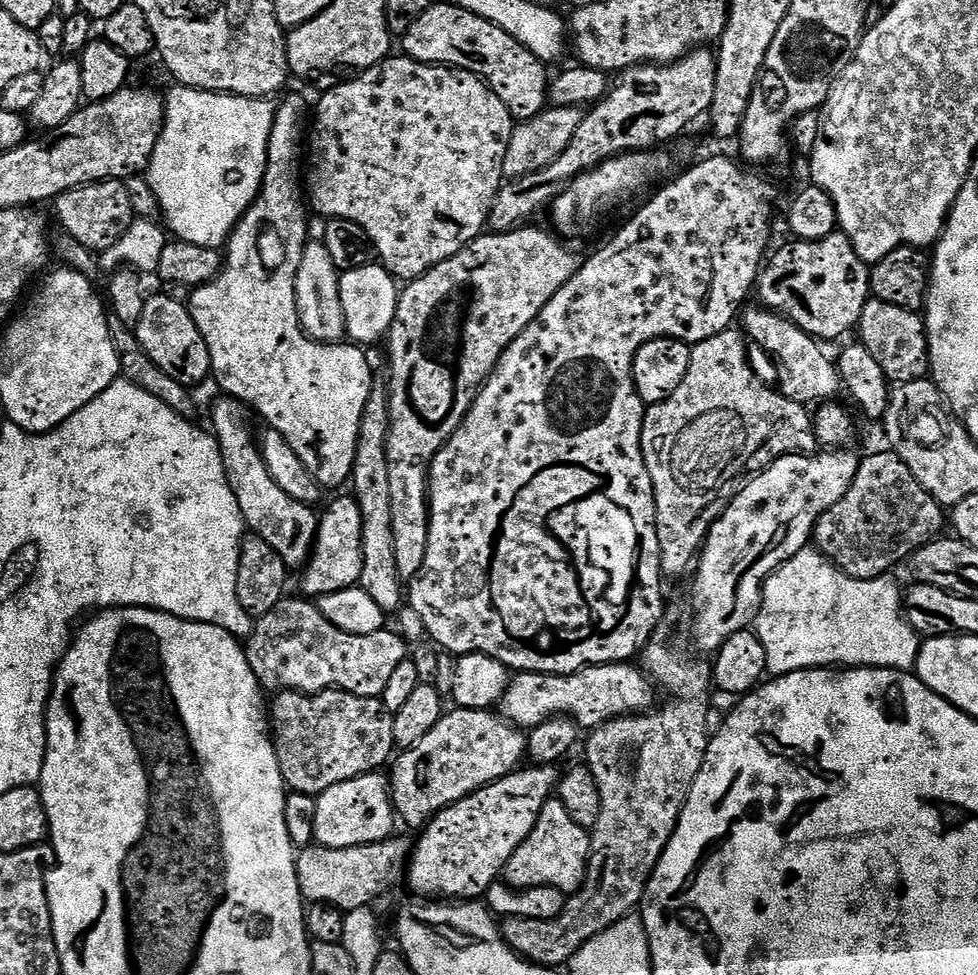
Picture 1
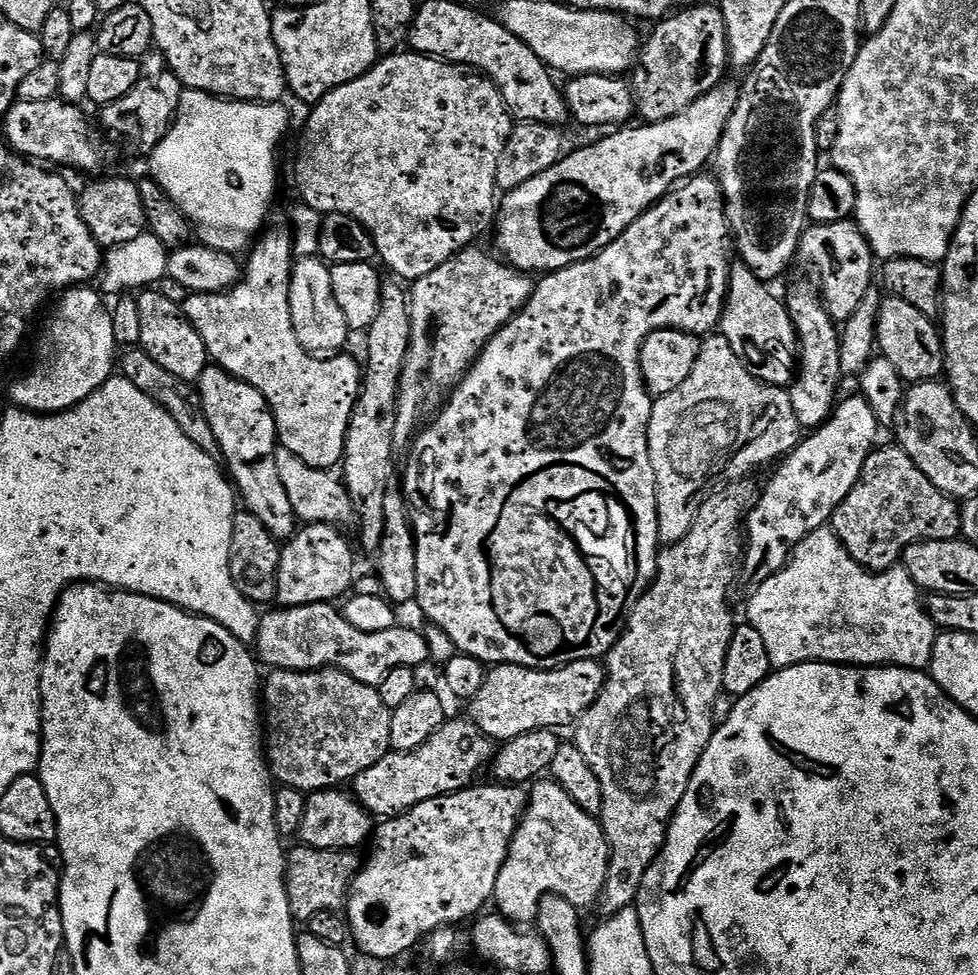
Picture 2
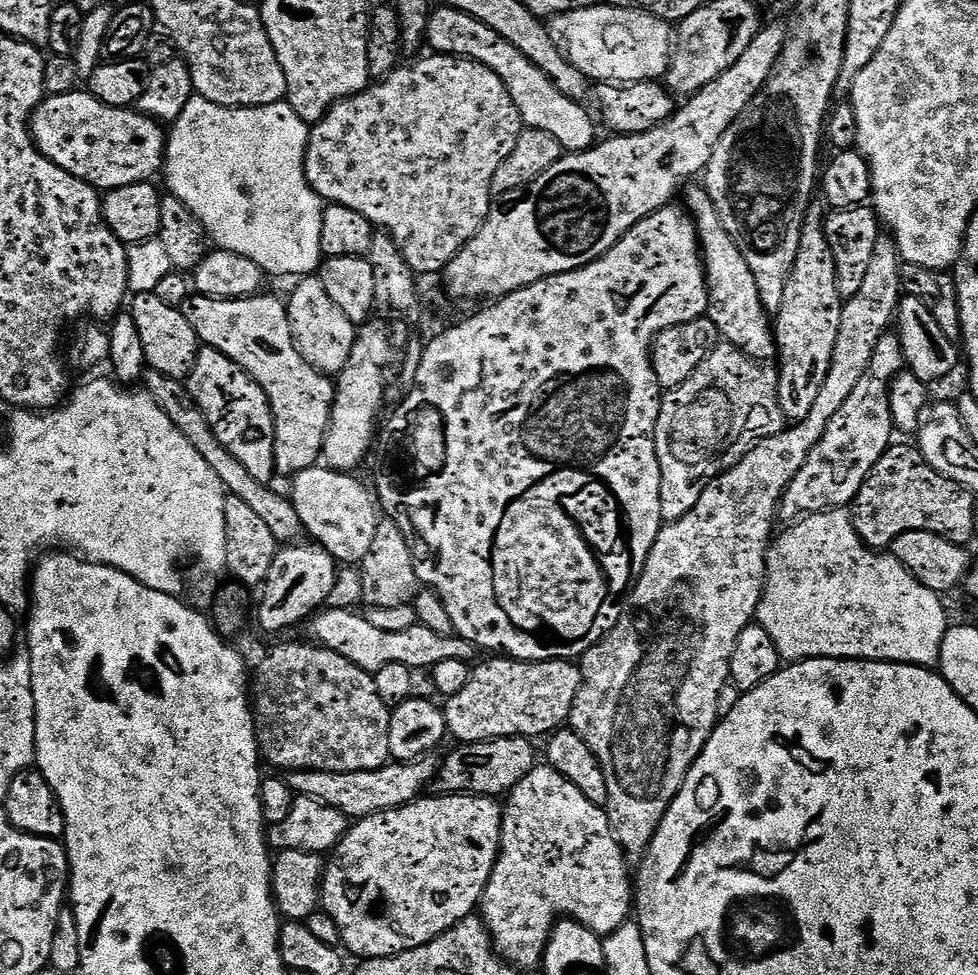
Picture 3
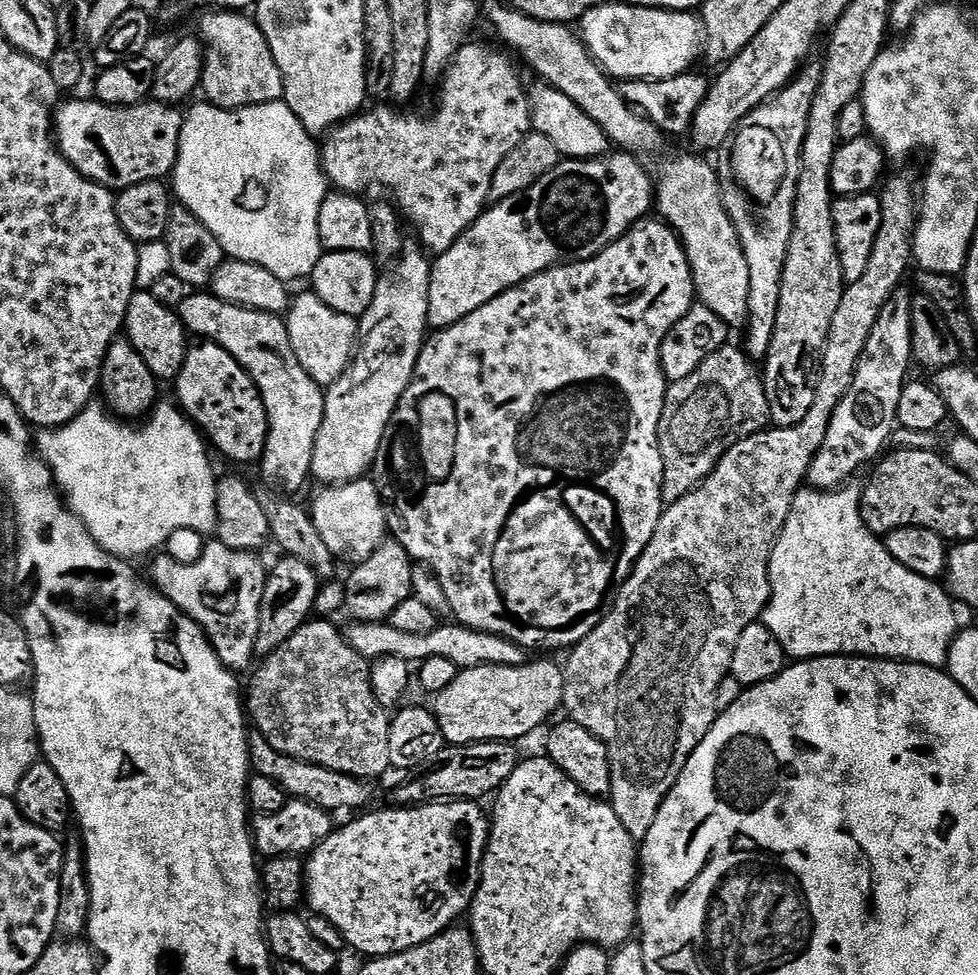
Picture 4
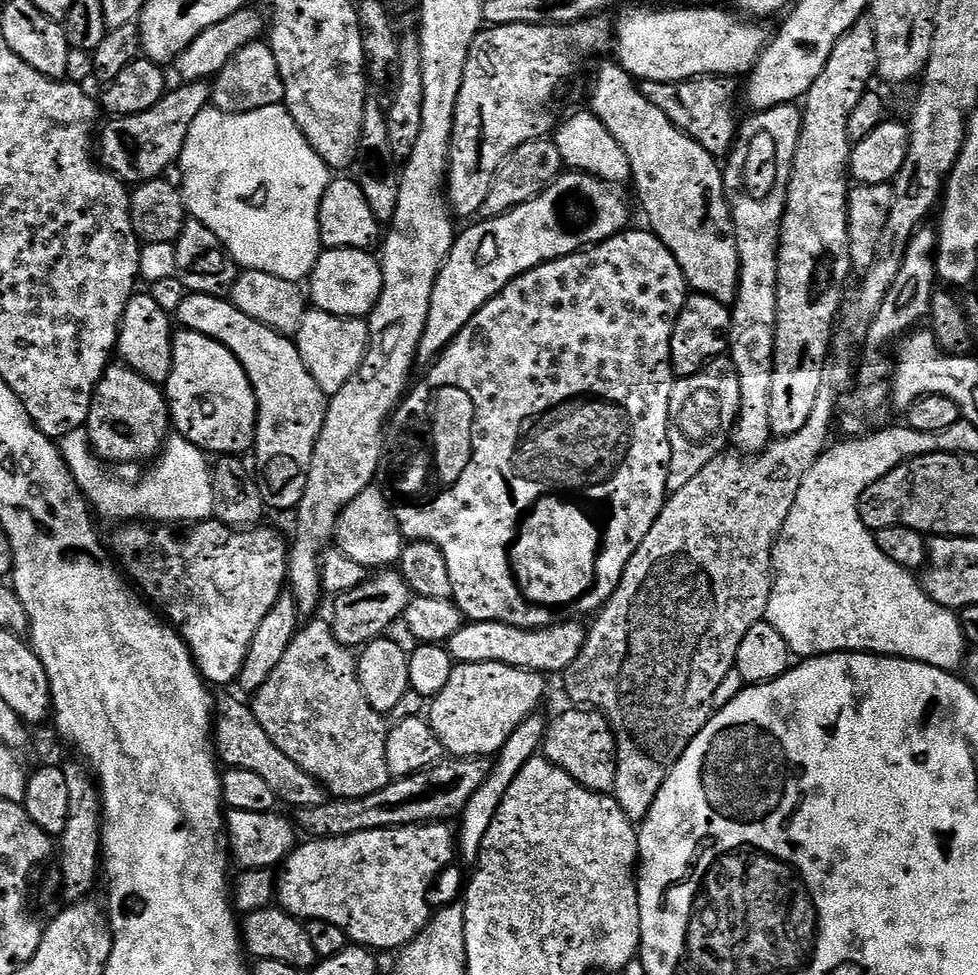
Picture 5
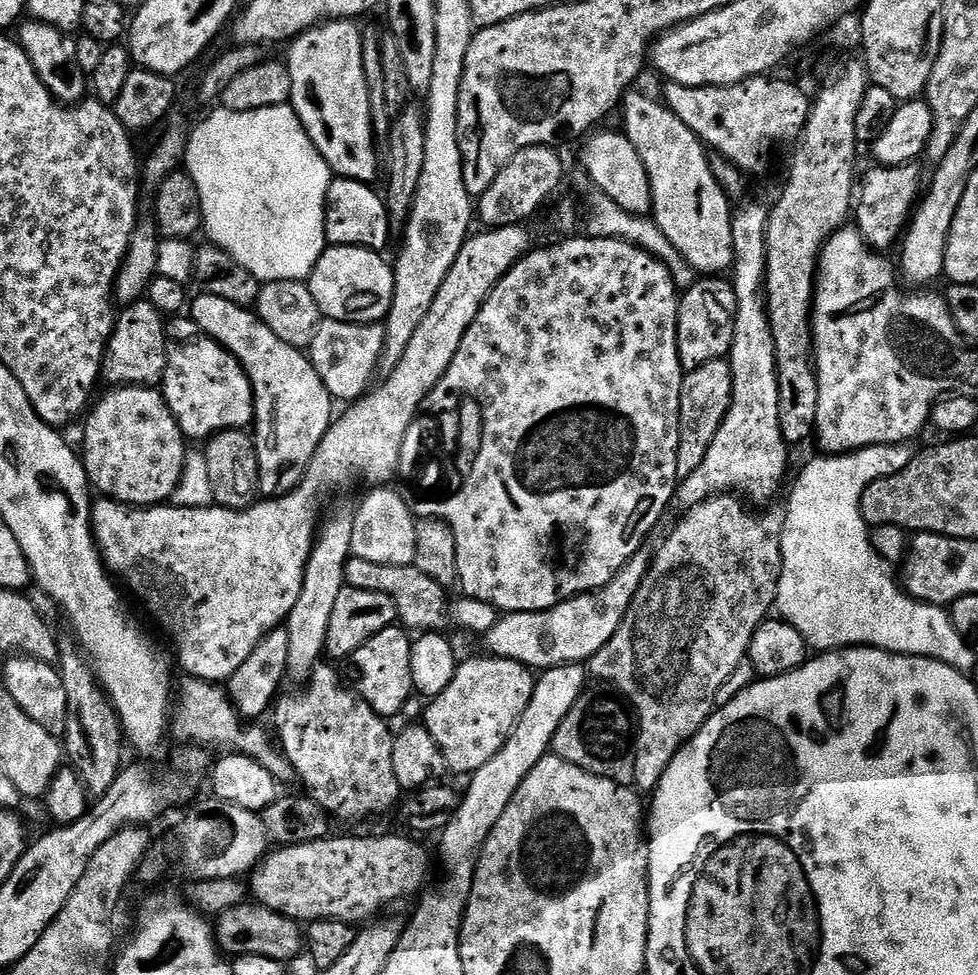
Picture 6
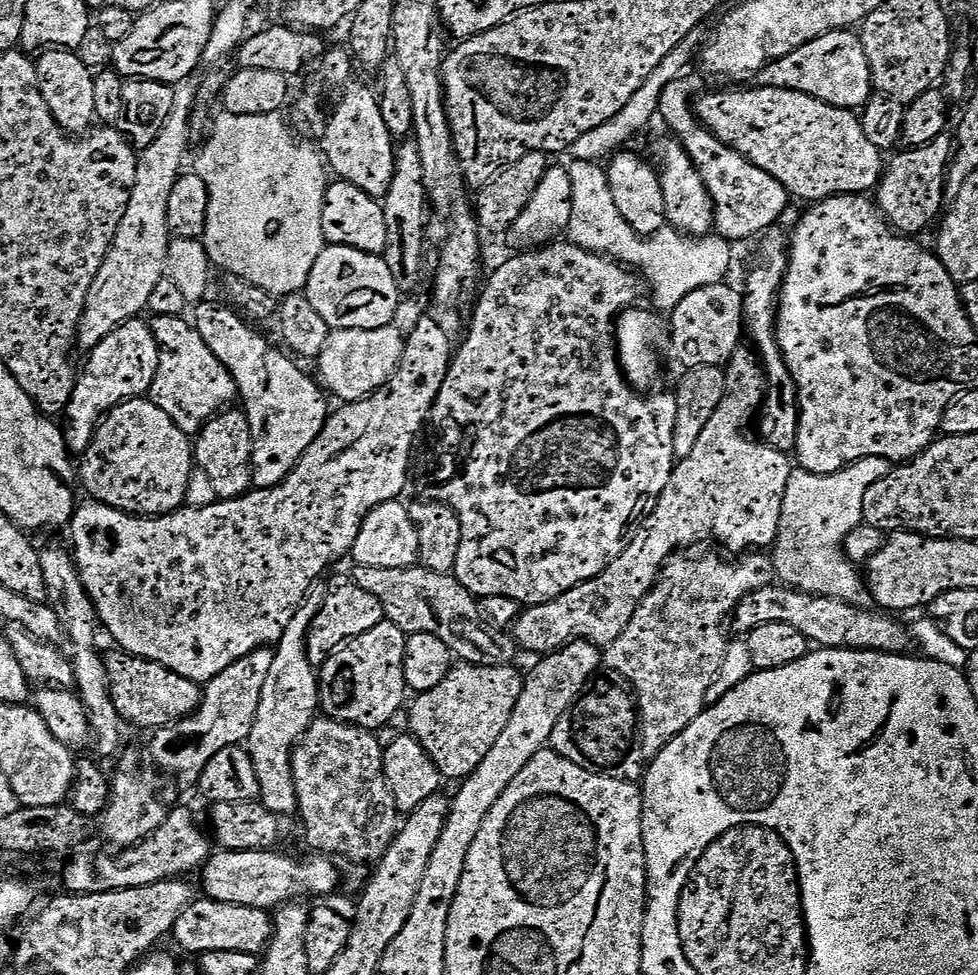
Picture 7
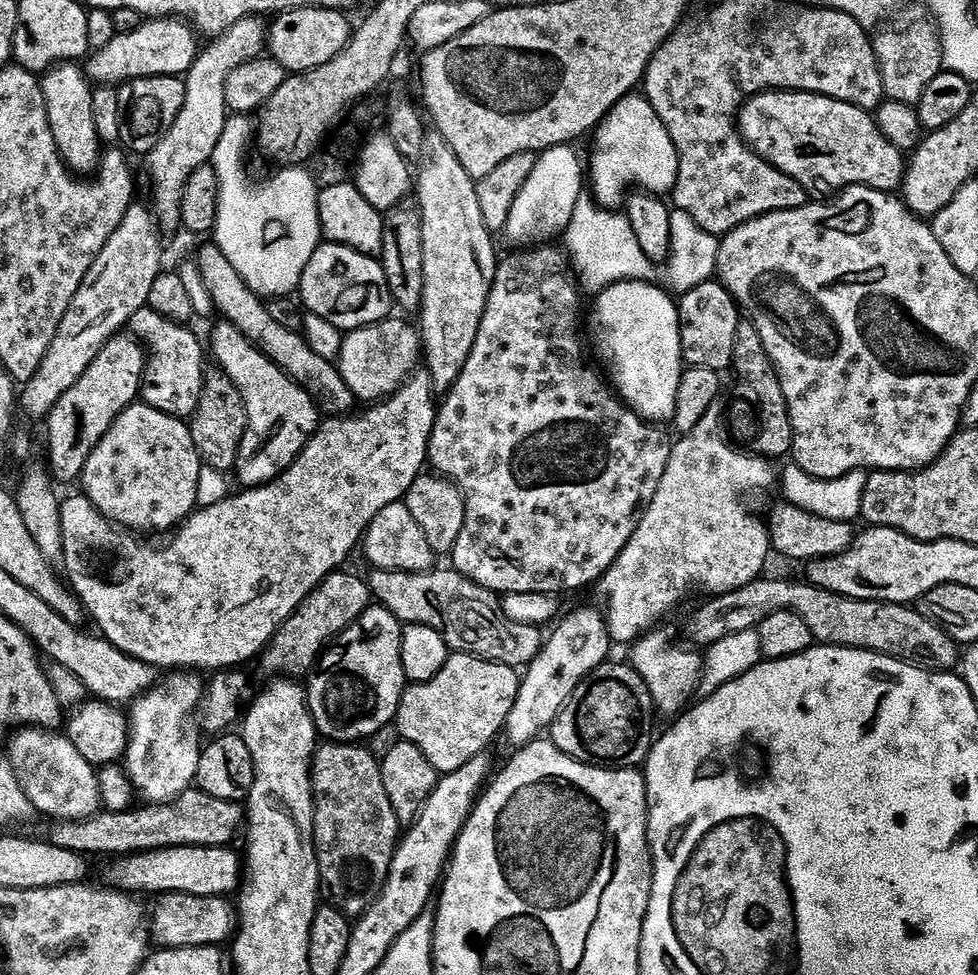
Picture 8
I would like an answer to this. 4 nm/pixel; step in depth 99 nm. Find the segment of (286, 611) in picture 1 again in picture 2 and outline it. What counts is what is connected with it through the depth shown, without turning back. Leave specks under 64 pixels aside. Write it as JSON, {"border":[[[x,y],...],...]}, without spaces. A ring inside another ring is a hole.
{"border":[[[335,603],[327,604],[307,604],[306,606],[294,606],[293,608],[273,607],[265,611],[260,618],[258,634],[254,645],[255,655],[261,665],[269,664],[269,669],[275,670],[285,668],[295,672],[313,672],[319,668],[340,668],[350,678],[358,678],[358,682],[378,686],[386,674],[395,668],[419,669],[419,664],[427,665],[428,647],[423,631],[412,628],[397,626],[390,630],[378,630],[377,632],[367,632],[358,630],[346,622],[343,611]]]}

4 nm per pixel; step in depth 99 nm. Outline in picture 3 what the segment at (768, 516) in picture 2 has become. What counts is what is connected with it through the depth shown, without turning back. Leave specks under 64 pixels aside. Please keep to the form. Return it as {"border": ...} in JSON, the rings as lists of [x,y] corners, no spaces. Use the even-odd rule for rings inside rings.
{"border":[[[889,330],[882,338],[878,338],[878,346],[874,346],[874,358],[870,358],[870,366],[866,366],[862,382],[854,386],[842,410],[834,414],[830,426],[826,426],[826,434],[822,434],[822,442],[810,450],[806,466],[798,470],[794,482],[786,490],[778,513],[781,521],[795,522],[810,512],[826,512],[830,508],[851,505],[862,482],[870,470],[874,470],[878,458],[882,458],[882,454],[893,443],[894,425],[888,389],[892,387],[893,378],[905,368],[899,335]]]}

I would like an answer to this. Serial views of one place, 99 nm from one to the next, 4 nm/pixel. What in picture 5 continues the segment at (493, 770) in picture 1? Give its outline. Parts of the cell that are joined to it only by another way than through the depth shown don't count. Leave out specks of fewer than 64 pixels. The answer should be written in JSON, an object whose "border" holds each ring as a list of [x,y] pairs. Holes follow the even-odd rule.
{"border":[[[232,696],[219,697],[214,708],[214,747],[221,765],[228,768],[251,770],[258,774],[274,790],[281,805],[289,804],[292,810],[322,806],[326,799],[324,787],[315,780],[298,762],[290,762],[282,750],[266,734],[262,722],[252,712],[251,703],[235,700]]]}

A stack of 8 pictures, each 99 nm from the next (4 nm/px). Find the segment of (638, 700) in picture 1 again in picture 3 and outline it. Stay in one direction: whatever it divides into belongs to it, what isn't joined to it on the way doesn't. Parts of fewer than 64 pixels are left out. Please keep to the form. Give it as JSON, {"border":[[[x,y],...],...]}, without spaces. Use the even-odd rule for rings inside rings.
{"border":[[[488,658],[485,664],[471,669],[466,686],[458,694],[447,697],[443,705],[448,736],[460,744],[480,744],[483,740],[497,740],[503,736],[547,737],[569,723],[574,698],[580,689],[580,669],[571,660],[513,660]]]}

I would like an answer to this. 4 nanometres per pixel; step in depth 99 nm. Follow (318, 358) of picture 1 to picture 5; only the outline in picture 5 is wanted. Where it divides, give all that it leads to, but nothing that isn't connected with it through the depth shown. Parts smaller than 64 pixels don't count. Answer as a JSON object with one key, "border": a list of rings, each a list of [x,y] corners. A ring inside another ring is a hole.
{"border":[[[194,292],[185,297],[176,312],[174,308],[179,327],[206,334],[206,338],[214,338],[214,342],[226,346],[250,378],[256,395],[254,468],[258,473],[262,498],[269,509],[291,513],[299,508],[302,494],[306,494],[314,450],[324,425],[324,391],[318,382],[314,382],[310,370],[306,370],[295,343],[289,337],[262,326],[262,322],[254,322],[254,318],[246,318],[246,314],[223,295],[207,296]]]}

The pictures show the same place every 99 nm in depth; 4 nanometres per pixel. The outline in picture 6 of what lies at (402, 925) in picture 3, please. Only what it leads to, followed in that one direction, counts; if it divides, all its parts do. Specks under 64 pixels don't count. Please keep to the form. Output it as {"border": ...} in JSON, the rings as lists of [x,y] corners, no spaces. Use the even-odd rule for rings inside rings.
{"border":[[[407,835],[334,836],[318,842],[306,842],[302,846],[277,847],[269,851],[250,873],[251,899],[297,922],[341,920],[360,926],[365,922],[375,921],[387,904],[392,904],[403,896],[415,897],[421,891],[419,888],[423,886],[424,875],[428,872],[428,852],[422,845],[407,840],[412,838]]]}

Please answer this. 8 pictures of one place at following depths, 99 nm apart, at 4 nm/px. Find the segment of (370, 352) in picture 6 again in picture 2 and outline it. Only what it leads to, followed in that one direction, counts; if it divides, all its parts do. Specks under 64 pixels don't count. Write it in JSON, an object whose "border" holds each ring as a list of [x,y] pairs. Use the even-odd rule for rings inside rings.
{"border":[[[305,256],[293,263],[290,318],[294,322],[294,334],[298,334],[298,342],[314,356],[326,357],[339,353],[343,349],[340,347],[350,337],[348,323],[338,306],[338,298],[334,298],[331,267],[316,256]]]}

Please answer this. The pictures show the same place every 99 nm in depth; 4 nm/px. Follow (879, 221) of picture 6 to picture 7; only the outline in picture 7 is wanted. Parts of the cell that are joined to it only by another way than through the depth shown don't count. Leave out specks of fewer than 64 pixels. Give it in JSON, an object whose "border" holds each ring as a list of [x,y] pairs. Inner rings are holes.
{"border":[[[945,134],[934,138],[921,148],[909,147],[908,152],[897,151],[889,162],[884,177],[880,180],[880,189],[874,195],[874,203],[885,220],[900,233],[909,238],[919,237],[932,223],[941,219],[946,208],[946,182],[948,167],[952,164],[954,140]]]}

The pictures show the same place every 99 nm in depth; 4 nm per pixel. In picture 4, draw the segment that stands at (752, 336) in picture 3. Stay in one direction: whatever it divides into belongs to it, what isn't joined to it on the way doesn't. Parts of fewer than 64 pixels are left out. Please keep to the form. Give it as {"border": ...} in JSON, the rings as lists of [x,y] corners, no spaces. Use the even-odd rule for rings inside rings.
{"border":[[[676,156],[673,160],[668,160],[660,168],[660,180],[654,184],[654,208],[658,213],[659,219],[669,224],[676,231],[677,236],[684,243],[684,249],[688,254],[688,261],[692,266],[692,277],[696,282],[696,295],[699,303],[706,305],[710,310],[714,310],[714,314],[718,314],[718,318],[722,318],[722,322],[726,322],[729,329],[743,329],[748,322],[748,307],[750,306],[750,266],[746,266],[746,254],[742,250],[742,242],[738,238],[738,230],[734,230],[734,222],[730,218],[730,214],[724,205],[724,194],[720,190],[721,177],[707,164],[704,160],[699,160],[696,156]]]}

